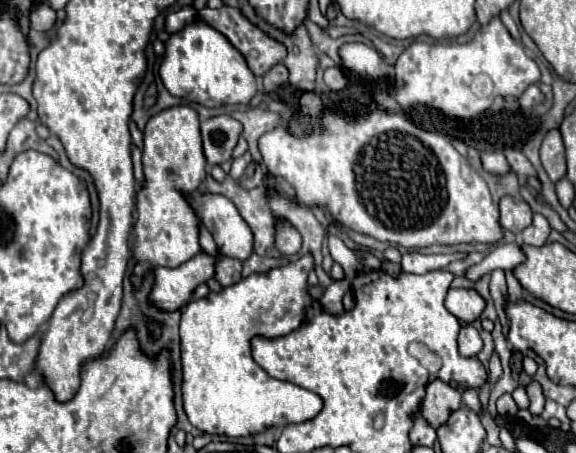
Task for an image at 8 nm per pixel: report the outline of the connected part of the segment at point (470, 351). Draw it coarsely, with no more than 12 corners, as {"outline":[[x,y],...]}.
{"outline":[[471,323],[461,327],[457,343],[463,357],[475,357],[483,347]]}

